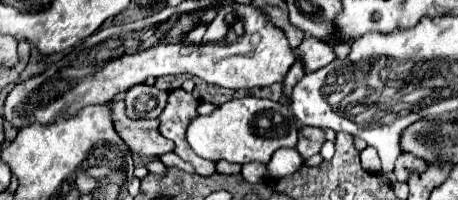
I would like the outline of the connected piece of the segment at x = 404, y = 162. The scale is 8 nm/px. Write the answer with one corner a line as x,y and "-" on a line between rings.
402,153
402,155
398,157
394,173
396,173
396,177
398,177
400,183
406,183
408,177
410,177
410,173
418,173
418,171
420,171
420,173
426,171
426,163
424,163
424,161
420,161
420,159
416,159
416,157
410,157
408,153

